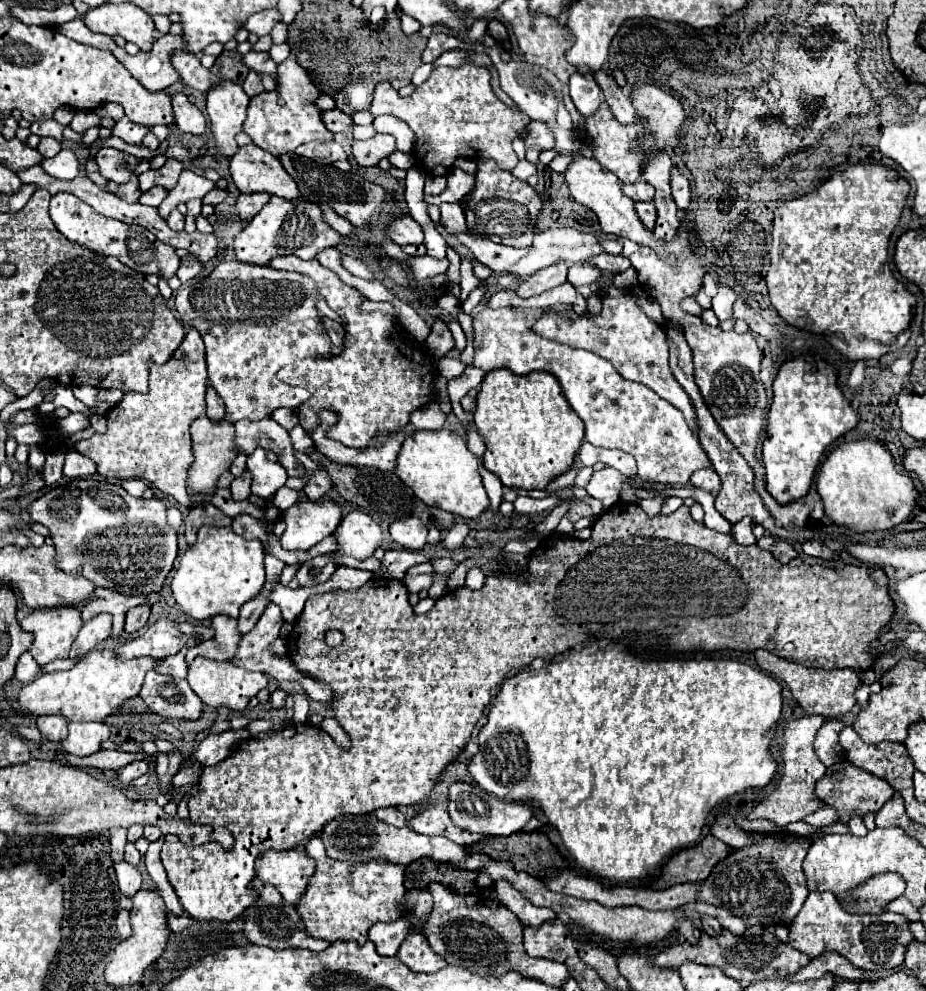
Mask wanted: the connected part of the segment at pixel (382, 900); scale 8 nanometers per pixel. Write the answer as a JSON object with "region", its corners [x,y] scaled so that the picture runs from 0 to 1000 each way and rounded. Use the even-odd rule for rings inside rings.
{"region":[[[344,844],[336,846],[327,858],[340,866],[342,878],[334,888],[332,900],[327,902],[321,920],[329,930],[334,945],[362,951],[383,949],[388,955],[396,951],[396,938],[405,930],[420,930],[435,922],[435,910],[440,896],[435,894],[437,874],[422,870],[368,870],[355,866]]]}

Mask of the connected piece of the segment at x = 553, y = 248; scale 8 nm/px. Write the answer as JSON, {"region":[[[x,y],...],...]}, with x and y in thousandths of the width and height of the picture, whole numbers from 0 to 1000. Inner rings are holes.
{"region":[[[597,230],[597,232],[589,232],[584,236],[578,238],[576,246],[573,248],[567,248],[567,250],[552,250],[552,248],[543,248],[543,246],[537,246],[532,242],[526,242],[526,240],[511,240],[509,236],[502,236],[502,234],[494,234],[491,236],[494,242],[504,248],[509,252],[509,256],[524,268],[528,268],[535,276],[541,276],[541,274],[554,274],[558,279],[571,279],[573,274],[582,272],[582,270],[589,270],[602,262],[614,262],[614,264],[627,264],[627,262],[636,262],[645,256],[651,256],[651,248],[647,244],[647,240],[643,236],[632,236],[632,234],[625,234],[621,230]]]}

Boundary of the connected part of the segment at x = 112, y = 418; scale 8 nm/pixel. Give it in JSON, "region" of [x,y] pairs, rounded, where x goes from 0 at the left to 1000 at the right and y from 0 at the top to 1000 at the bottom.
{"region":[[[206,331],[180,367],[161,369],[161,396],[137,396],[133,404],[113,418],[116,436],[103,436],[77,452],[98,462],[105,468],[105,478],[111,482],[159,484],[167,494],[187,501],[193,509],[211,511],[217,503],[206,503],[200,494],[202,474],[208,466],[204,430],[215,420],[221,420],[221,394],[221,351],[215,335]]]}

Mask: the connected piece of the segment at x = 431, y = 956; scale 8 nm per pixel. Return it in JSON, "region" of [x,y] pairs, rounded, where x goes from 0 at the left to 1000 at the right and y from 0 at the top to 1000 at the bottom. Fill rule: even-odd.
{"region":[[[442,942],[435,949],[435,953],[429,961],[429,967],[433,971],[437,971],[446,981],[470,981],[470,979],[476,979],[478,975],[483,975],[483,971],[465,959],[465,955],[457,942]]]}

